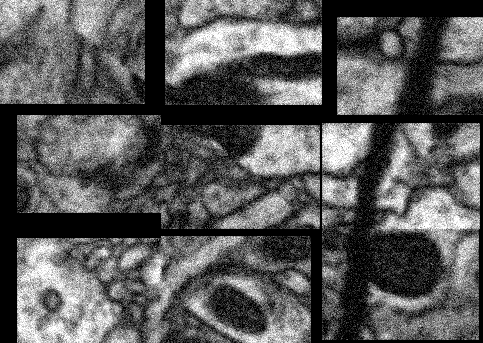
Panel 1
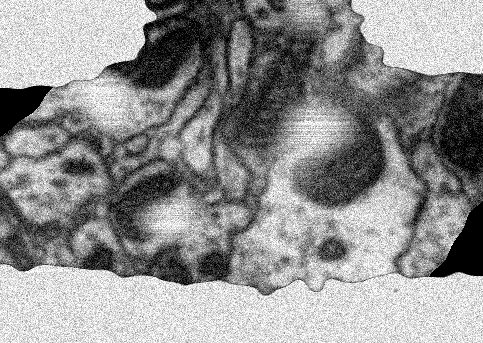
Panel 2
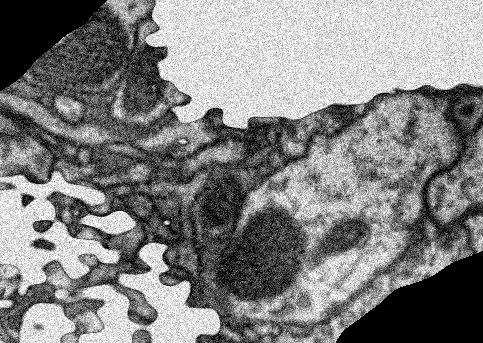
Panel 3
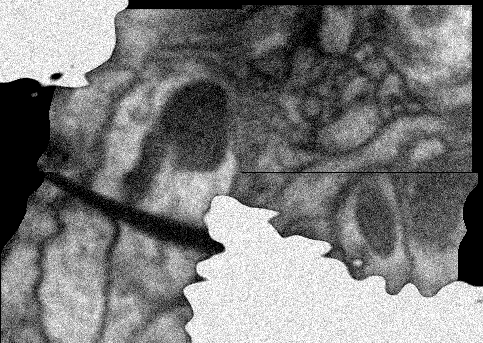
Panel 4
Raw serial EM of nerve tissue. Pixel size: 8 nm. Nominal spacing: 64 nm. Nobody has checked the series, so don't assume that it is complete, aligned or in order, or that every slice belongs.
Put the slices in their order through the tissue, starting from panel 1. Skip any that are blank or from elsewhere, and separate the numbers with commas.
1, 4, 3, 2

